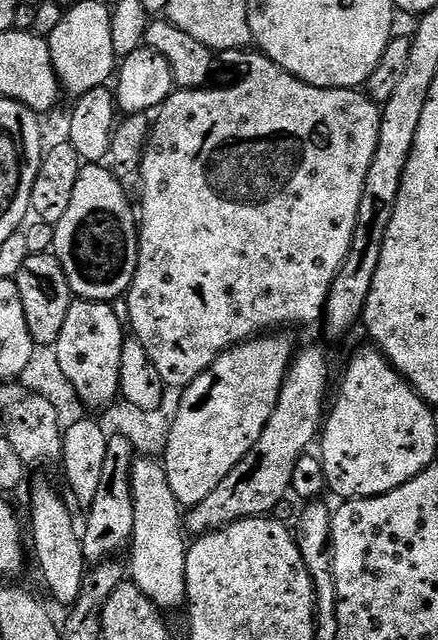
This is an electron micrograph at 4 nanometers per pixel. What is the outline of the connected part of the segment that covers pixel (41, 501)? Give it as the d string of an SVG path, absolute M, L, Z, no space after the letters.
M38 483L30 491L30 529L28 525L28 539L34 542L34 559L38 562L38 567L42 570L42 579L46 582L46 587L50 590L50 595L58 603L72 605L80 597L80 585L84 581L84 573L87 569L87 561L82 556L82 540L79 528L74 528L74 519L70 516L70 511L66 508L58 491L54 487L49 487L46 483Z

